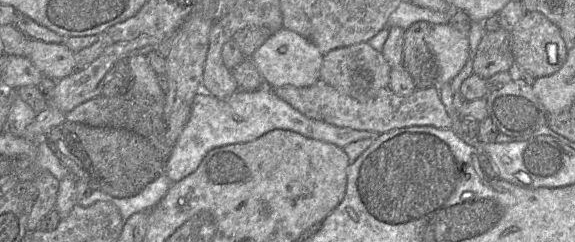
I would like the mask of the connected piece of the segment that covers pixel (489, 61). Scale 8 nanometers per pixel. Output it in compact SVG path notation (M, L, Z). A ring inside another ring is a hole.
M502 28L486 32L477 47L473 73L487 80L496 73L508 71L513 64L510 32Z

